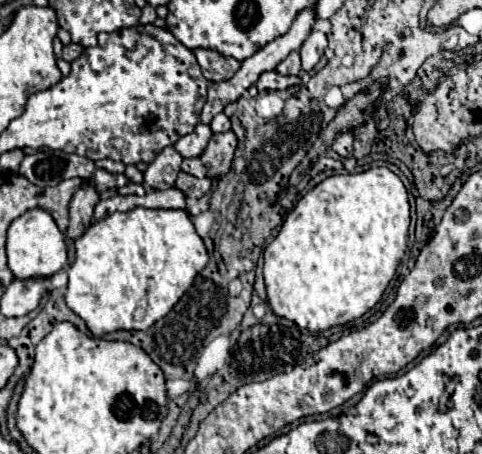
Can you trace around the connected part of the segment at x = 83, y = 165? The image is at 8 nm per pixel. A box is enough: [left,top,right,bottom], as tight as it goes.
[19,148,95,186]

